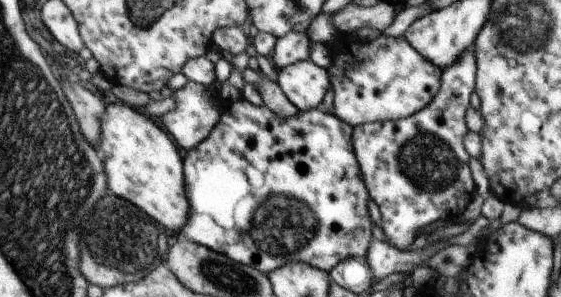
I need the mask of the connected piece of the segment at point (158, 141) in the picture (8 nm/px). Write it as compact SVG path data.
M124 104L105 106L105 117L102 121L102 142L100 148L106 154L106 172L110 172L110 190L124 200L134 200L138 208L146 208L148 216L154 216L156 223L162 224L175 236L186 226L190 207L186 196L183 158L174 145L170 134L162 125L157 125L151 119L142 116L140 111L132 110Z

